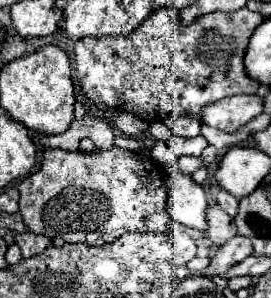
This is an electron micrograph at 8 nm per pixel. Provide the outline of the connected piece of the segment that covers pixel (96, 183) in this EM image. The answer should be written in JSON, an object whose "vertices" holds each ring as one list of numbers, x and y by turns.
{"vertices":[[118,146,110,150,94,152,66,152,58,148,46,148,42,164,34,174,28,174,18,184,20,214,30,232,48,238,60,236,64,242,82,242,90,246,102,246,122,236,124,232,166,232,170,214,166,212,166,200,170,196,170,184,166,184,166,166,152,156,122,150]]}

